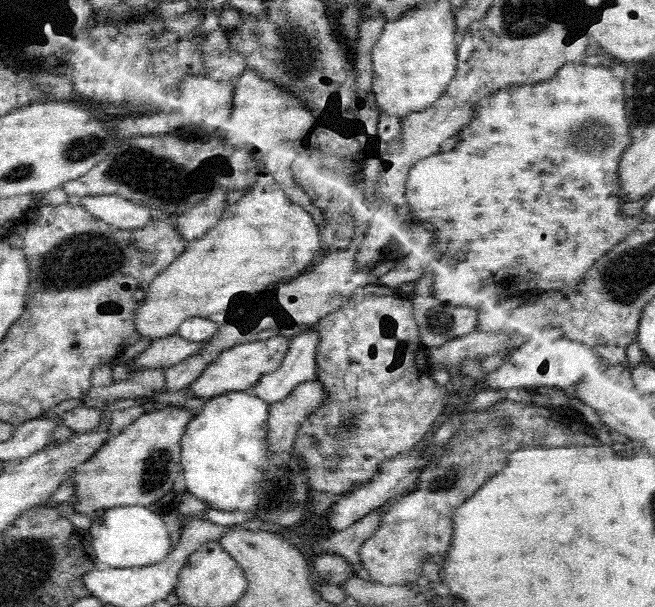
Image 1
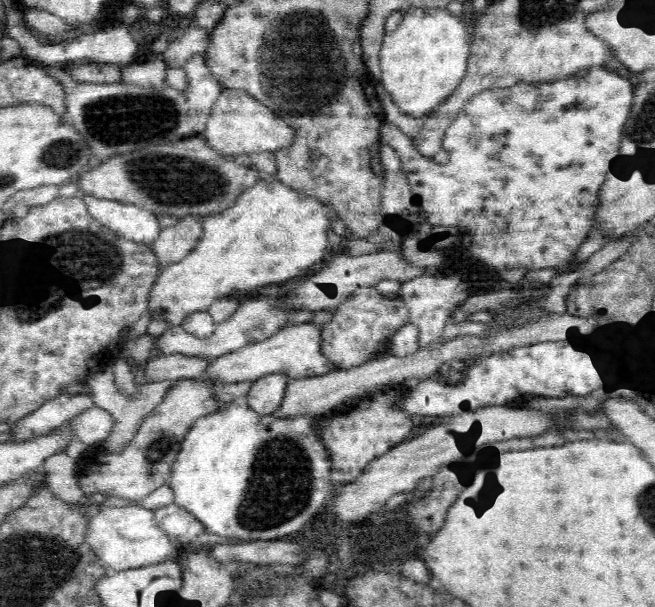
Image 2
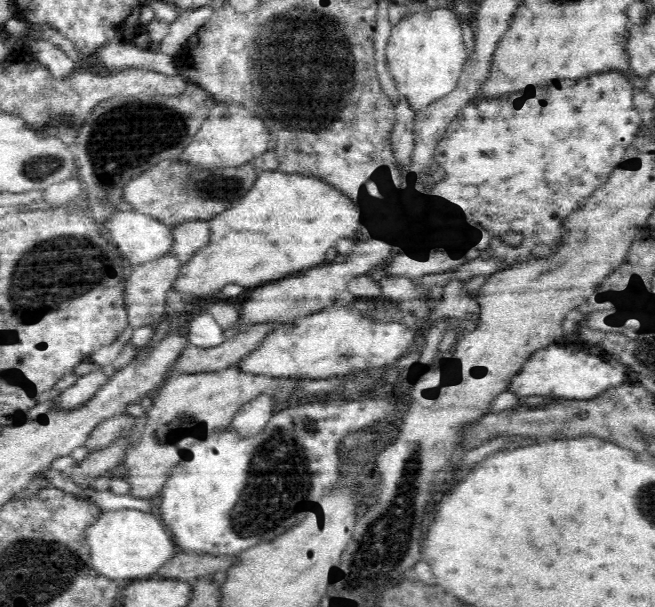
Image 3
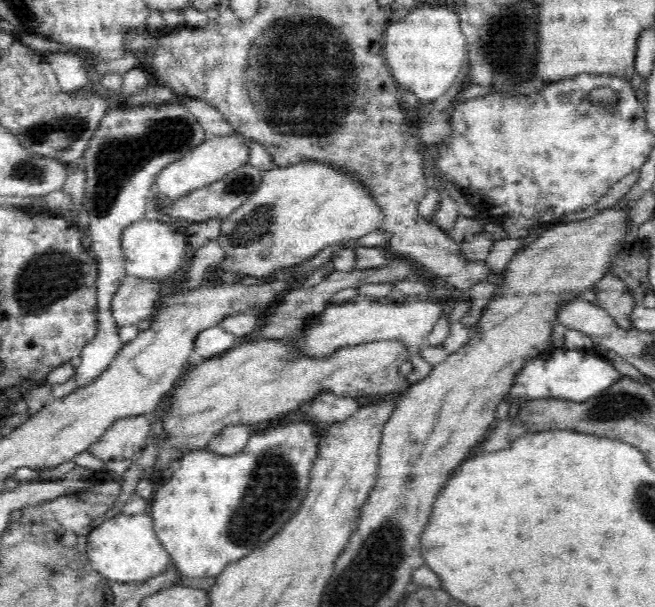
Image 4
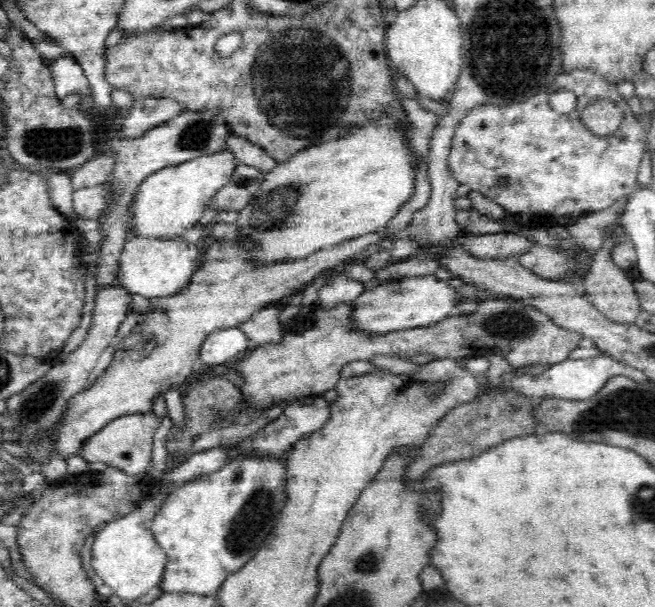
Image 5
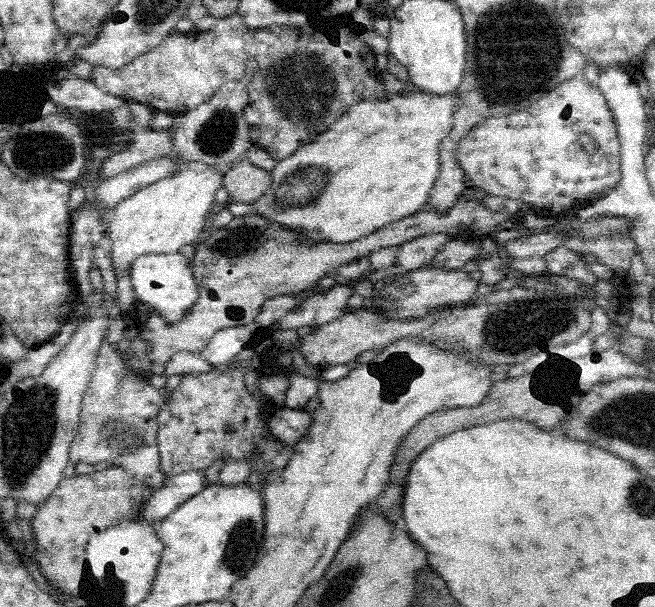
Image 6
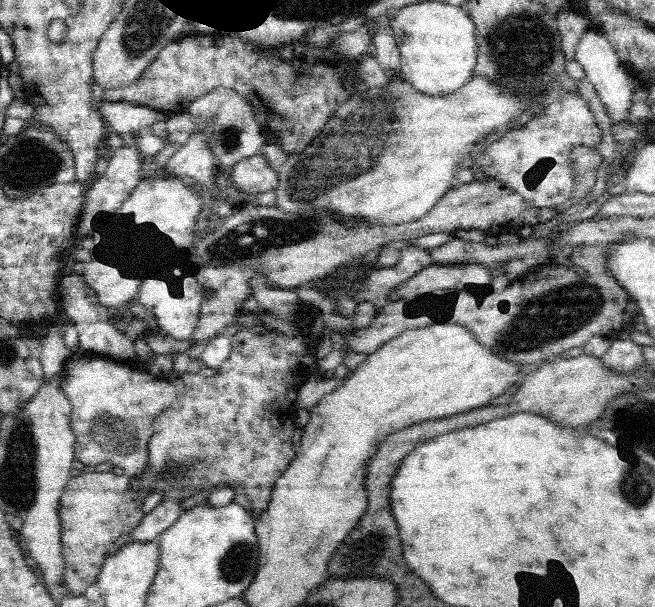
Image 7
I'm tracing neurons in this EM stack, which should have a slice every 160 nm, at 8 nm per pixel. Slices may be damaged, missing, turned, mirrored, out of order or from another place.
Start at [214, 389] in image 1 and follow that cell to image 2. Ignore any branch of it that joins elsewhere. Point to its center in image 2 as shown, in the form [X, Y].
[295, 350]

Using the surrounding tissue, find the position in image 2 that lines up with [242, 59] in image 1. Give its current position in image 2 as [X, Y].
[247, 62]

